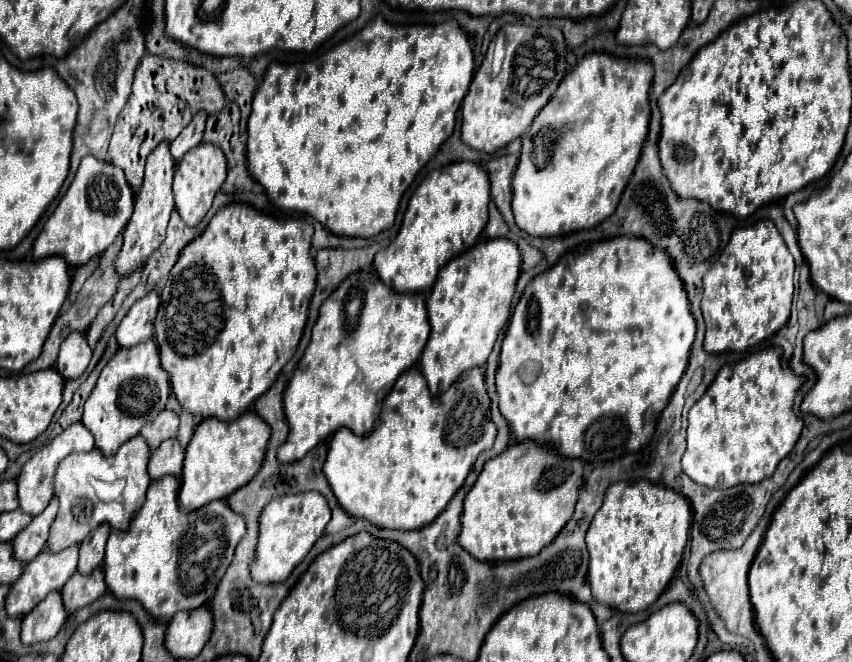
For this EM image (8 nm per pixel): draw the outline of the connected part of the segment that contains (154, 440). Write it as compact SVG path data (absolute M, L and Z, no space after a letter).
M164 409L152 423L144 425L144 429L140 431L140 435L148 441L150 449L158 449L158 445L166 439L176 439L178 435L178 415L174 411Z

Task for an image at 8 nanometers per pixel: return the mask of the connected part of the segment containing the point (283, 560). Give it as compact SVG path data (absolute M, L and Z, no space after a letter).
M318 491L280 497L272 501L270 505L266 505L264 515L260 517L260 535L258 535L258 545L256 545L256 561L252 565L252 577L256 577L256 581L268 581L268 583L284 581L292 573L292 569L308 555L312 545L324 533L324 527L328 521L330 521L330 507Z

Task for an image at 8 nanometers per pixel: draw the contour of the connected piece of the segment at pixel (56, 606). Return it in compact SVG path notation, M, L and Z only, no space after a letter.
M50 593L42 603L38 603L30 613L22 617L20 639L24 645L50 641L56 637L60 627L64 625L68 613L62 603L62 593Z

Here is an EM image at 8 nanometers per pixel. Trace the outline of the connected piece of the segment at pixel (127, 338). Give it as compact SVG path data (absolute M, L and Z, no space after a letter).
M150 291L140 301L132 305L128 315L122 319L120 327L116 329L116 339L122 347L132 347L140 341L154 337L154 319L160 307L160 293Z

